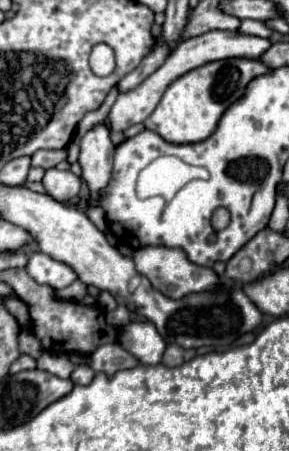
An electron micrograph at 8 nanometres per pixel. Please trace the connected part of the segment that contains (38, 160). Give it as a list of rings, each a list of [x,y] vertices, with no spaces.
[[[38,150],[30,156],[30,160],[32,160],[30,162],[32,168],[40,166],[40,168],[48,170],[48,168],[54,168],[56,164],[66,160],[66,150]]]

